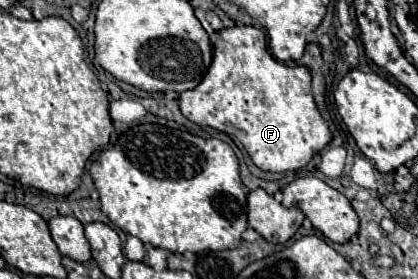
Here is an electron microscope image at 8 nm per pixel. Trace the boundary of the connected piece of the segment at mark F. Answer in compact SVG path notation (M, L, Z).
M255 26L223 28L219 32L211 32L209 38L213 44L213 62L197 88L179 94L181 114L199 126L211 126L231 138L237 138L253 164L265 172L287 172L307 166L309 160L331 142L327 122L319 114L311 94L311 68L303 64L289 66L273 58L267 50L265 32Z

